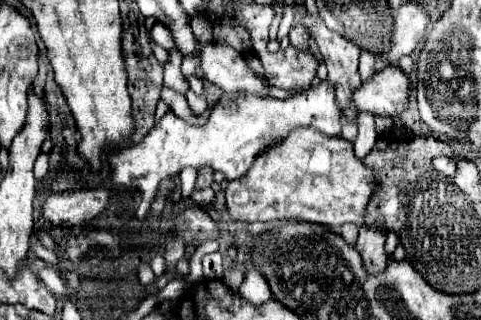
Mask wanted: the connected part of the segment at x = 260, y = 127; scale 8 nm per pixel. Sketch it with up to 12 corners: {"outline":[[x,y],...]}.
{"outline":[[334,85],[286,101],[230,93],[206,125],[166,113],[110,153],[110,183],[140,193],[208,167],[232,181],[292,129],[342,129]]}

